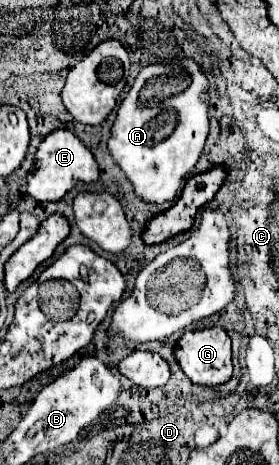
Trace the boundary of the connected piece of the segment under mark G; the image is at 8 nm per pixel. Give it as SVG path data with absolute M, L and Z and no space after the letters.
M222 327L184 333L184 337L178 341L174 353L176 353L176 359L178 359L180 367L182 367L182 371L196 385L214 387L214 385L222 385L222 383L230 381L230 377L232 377L230 337L228 337L228 333Z

